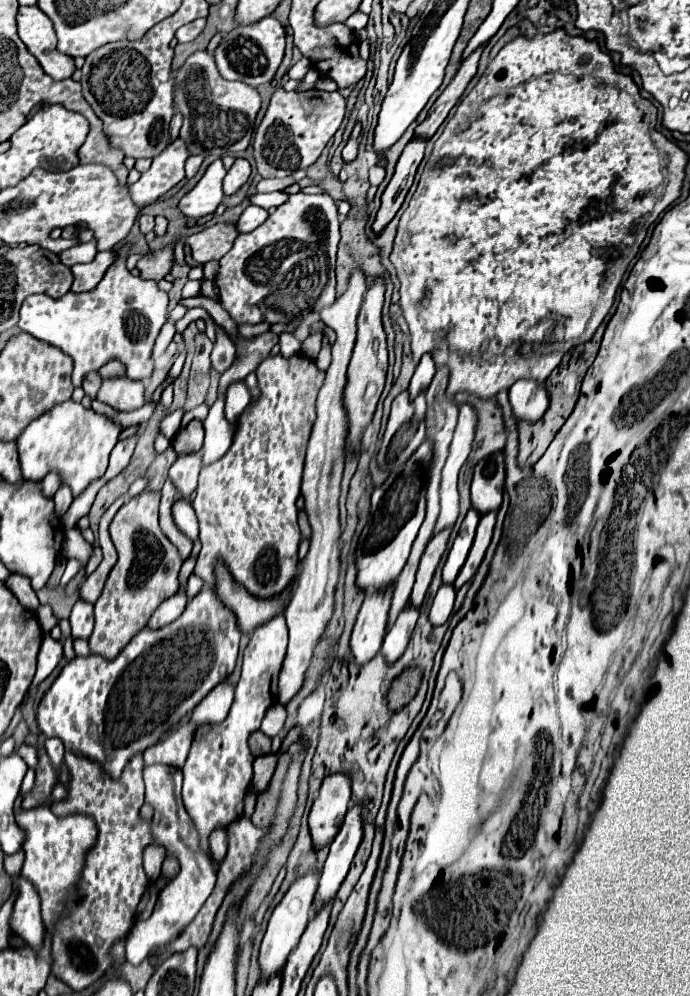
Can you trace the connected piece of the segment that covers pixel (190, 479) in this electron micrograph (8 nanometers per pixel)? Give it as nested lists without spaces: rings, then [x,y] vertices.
[[[194,452],[194,454],[188,454],[188,456],[178,456],[176,462],[172,464],[168,476],[184,498],[188,498],[196,490],[200,468],[202,468],[200,452]]]

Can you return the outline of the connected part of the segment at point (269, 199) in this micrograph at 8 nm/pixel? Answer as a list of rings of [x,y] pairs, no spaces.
[[[270,192],[270,194],[252,194],[250,202],[254,206],[260,206],[260,208],[268,210],[272,206],[280,206],[286,198],[288,198],[288,194],[284,194],[284,192]]]

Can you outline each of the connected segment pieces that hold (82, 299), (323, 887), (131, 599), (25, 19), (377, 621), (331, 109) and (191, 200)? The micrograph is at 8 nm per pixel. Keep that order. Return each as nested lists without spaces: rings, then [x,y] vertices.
[[[124,242],[120,250],[114,250],[114,262],[94,290],[80,294],[70,290],[62,298],[34,294],[28,296],[20,308],[20,330],[38,340],[50,342],[72,356],[74,386],[80,386],[88,372],[100,370],[110,360],[120,360],[128,370],[128,378],[132,380],[144,380],[152,374],[154,364],[150,352],[162,324],[166,322],[168,294],[158,290],[154,280],[144,280],[130,274],[126,268],[130,248],[132,244]]]
[[[352,806],[346,814],[346,820],[336,834],[334,842],[330,844],[330,854],[320,874],[320,884],[316,890],[314,908],[320,908],[324,900],[332,900],[344,882],[350,862],[356,854],[356,848],[362,840],[362,820],[360,820],[360,806]]]
[[[144,490],[142,494],[128,500],[114,516],[110,534],[118,550],[118,562],[112,568],[104,592],[94,604],[94,632],[90,636],[90,652],[100,654],[108,660],[116,658],[118,652],[148,624],[158,604],[178,592],[178,572],[182,558],[174,544],[162,534],[158,524],[160,492]]]
[[[20,6],[16,20],[20,40],[36,56],[44,72],[56,82],[70,78],[76,66],[70,56],[56,50],[56,34],[50,18],[38,6]]]
[[[390,590],[372,592],[364,598],[364,604],[358,612],[352,636],[350,636],[350,652],[356,664],[366,664],[380,650],[384,640],[384,628],[390,606]]]
[[[278,88],[272,94],[270,106],[254,134],[254,158],[262,178],[284,178],[300,168],[312,166],[322,154],[328,140],[340,128],[346,112],[346,100],[338,92],[326,92],[326,98],[318,90],[286,92]]]
[[[214,160],[206,168],[200,182],[188,194],[182,196],[178,210],[188,218],[202,218],[212,214],[224,198],[224,192],[222,192],[224,176],[226,176],[226,170],[222,166],[222,160]]]

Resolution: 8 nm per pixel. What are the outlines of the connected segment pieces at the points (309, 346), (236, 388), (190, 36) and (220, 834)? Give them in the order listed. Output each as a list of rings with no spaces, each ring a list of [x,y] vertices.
[[[313,332],[302,342],[301,352],[308,358],[315,359],[322,347],[323,332]]]
[[[238,380],[234,384],[228,386],[226,392],[226,418],[228,422],[236,422],[238,416],[242,414],[242,410],[248,406],[250,402],[250,388],[246,386],[244,380]]]
[[[198,18],[198,20],[194,20],[192,24],[184,24],[182,28],[178,28],[176,38],[178,38],[180,42],[192,42],[192,40],[196,40],[196,38],[202,34],[204,26],[206,26],[206,18]]]
[[[224,828],[222,830],[216,830],[212,834],[212,840],[210,840],[210,854],[214,854],[212,858],[216,862],[220,862],[224,858],[224,854],[226,854],[226,836],[224,834],[226,834]]]

